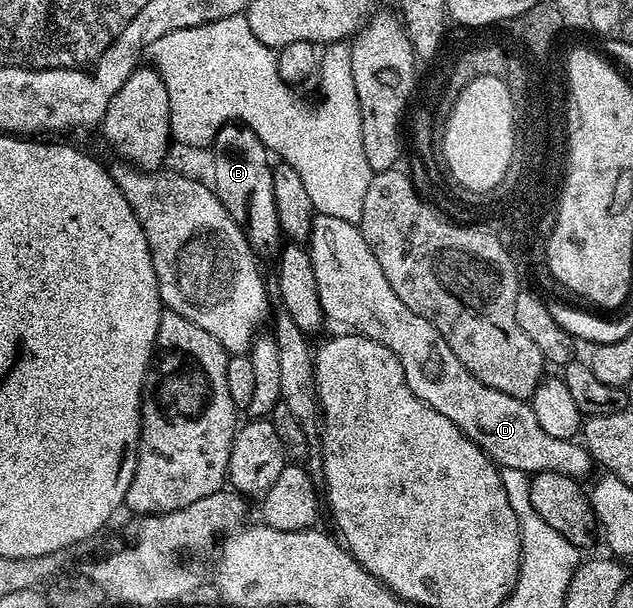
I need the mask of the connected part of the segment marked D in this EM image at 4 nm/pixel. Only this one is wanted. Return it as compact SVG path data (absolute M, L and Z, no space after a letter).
M315 214L308 240L308 250L312 257L312 273L316 273L316 293L320 293L322 314L327 320L335 323L335 328L363 335L388 349L400 361L400 369L404 369L404 377L408 381L408 389L420 397L436 413L444 413L452 425L456 425L482 451L485 451L499 468L507 467L524 471L527 475L539 475L541 471L551 471L567 475L579 481L585 480L590 470L595 470L594 458L581 442L574 439L551 437L544 433L536 422L536 413L532 413L529 402L516 397L508 397L508 393L500 393L500 389L492 389L492 385L484 385L452 353L452 349L444 337L424 317L412 313L400 297L396 297L392 285L388 285L388 277L384 277L384 269L380 269L380 261L376 261L376 253L368 249L368 241L364 241L361 230L348 221L340 221L340 217L328 217Z

